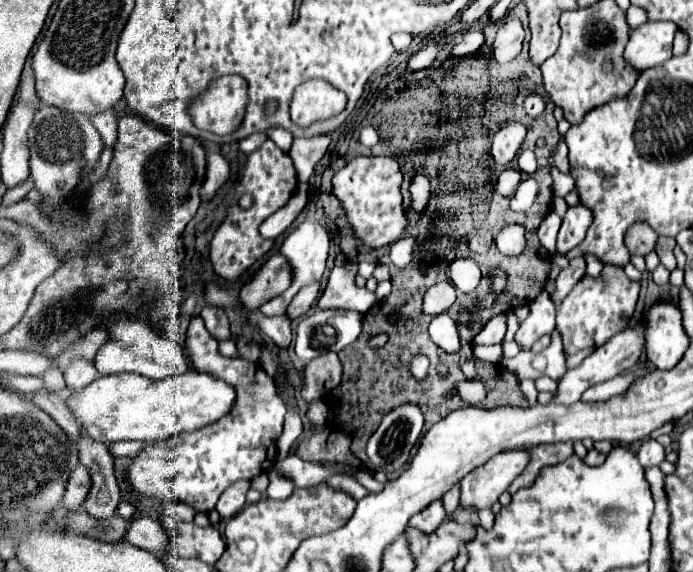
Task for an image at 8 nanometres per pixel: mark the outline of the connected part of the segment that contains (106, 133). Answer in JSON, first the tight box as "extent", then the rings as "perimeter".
{"extent":[91,109,117,147],"perimeter":[[[107,109],[107,111],[101,111],[101,113],[93,115],[91,123],[101,133],[103,143],[107,147],[111,147],[115,143],[115,139],[117,139],[117,117],[115,117],[113,109]]]}

